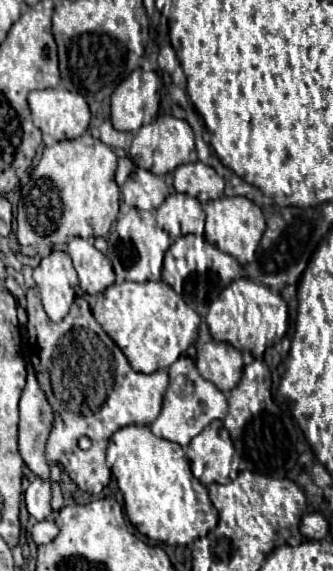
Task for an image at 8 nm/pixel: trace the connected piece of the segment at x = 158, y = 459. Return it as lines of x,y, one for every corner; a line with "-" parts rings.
128,425
112,435
108,451
118,451
112,475
122,491
128,521
142,535
166,545
188,545
216,527
218,511
214,509
207,487
194,478
178,443
152,435
150,427

